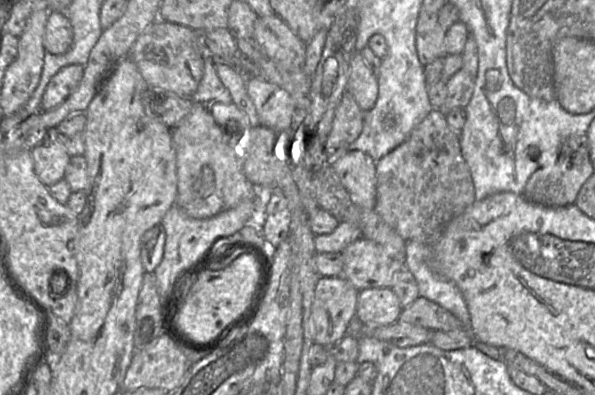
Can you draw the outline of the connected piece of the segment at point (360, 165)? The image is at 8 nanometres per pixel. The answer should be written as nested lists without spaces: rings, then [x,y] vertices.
[[[352,150],[331,166],[346,189],[350,201],[364,209],[376,204],[376,161],[367,153]]]

